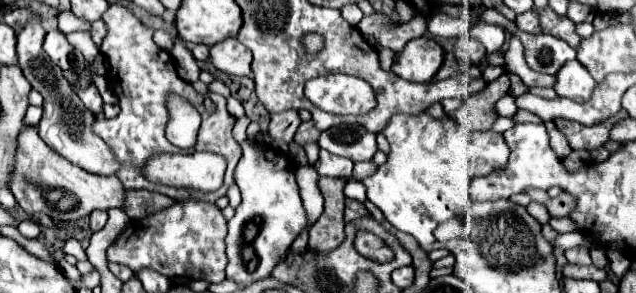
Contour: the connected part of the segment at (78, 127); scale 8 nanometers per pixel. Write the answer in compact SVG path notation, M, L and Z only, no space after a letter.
M38 18L28 22L26 28L18 34L18 64L24 72L24 76L28 78L28 82L32 84L32 88L38 90L44 98L44 106L42 106L44 114L38 124L40 138L54 152L58 152L72 164L78 164L82 170L86 170L90 174L102 174L102 176L116 174L120 170L120 162L114 158L114 154L110 154L110 148L106 146L106 142L102 142L102 138L98 138L92 132L92 122L96 118L94 118L94 114L90 114L86 110L86 106L82 106L82 100L72 90L70 82L64 78L62 68L60 66L54 68L54 62L42 50L44 36L46 36L46 32Z

